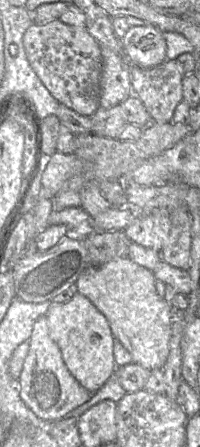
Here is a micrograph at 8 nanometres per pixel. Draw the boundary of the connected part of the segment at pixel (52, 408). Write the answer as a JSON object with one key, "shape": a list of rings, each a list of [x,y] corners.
{"shape":[[[40,316],[29,339],[29,351],[24,360],[19,382],[20,397],[27,407],[40,419],[58,421],[86,403],[93,396],[70,373],[62,358],[62,353],[56,342],[49,335],[47,316]]]}

